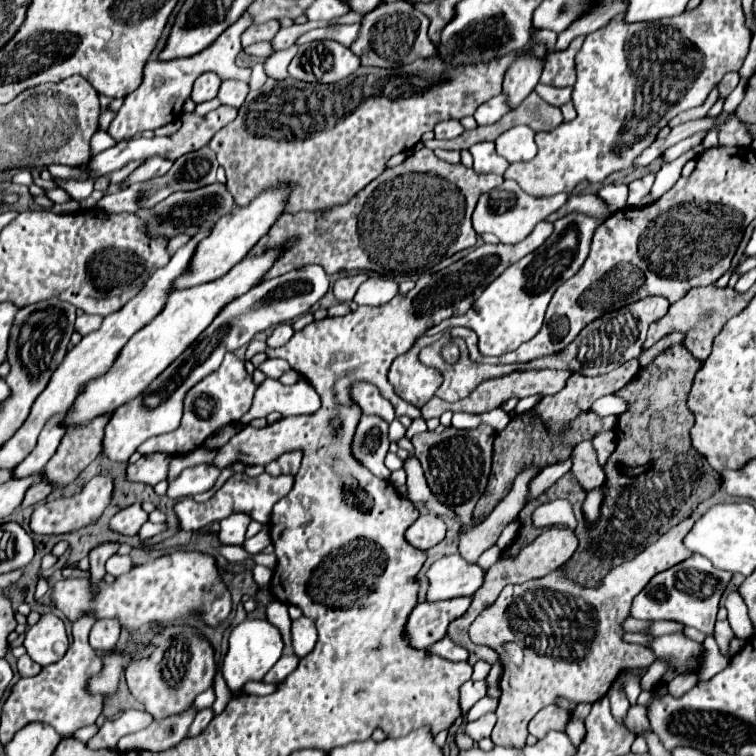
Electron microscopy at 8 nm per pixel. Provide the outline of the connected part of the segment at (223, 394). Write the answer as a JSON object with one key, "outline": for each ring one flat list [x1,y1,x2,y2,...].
{"outline":[[226,354,222,366,214,374,210,374,202,382,198,382,198,386,194,386,190,390,190,394,186,394,186,400,184,400,184,418,182,418,180,428,174,430,174,432,170,432,170,434,148,438,138,448,138,452,140,454,154,454,154,452,182,454,182,452,194,450,198,444,202,446,210,436,214,436,216,432,220,432,226,424,238,422,250,410,256,388,258,386,254,384,252,376,246,372,244,362,238,360,234,354]]}

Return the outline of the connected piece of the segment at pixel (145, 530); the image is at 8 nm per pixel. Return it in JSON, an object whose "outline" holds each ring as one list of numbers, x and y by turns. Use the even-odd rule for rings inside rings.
{"outline":[[148,521,146,526,142,526,142,530,140,530,138,538,140,538,140,542,146,542,148,538,152,538,152,536,156,536,156,534,164,532,164,530,166,530,166,524,152,524,152,522]]}

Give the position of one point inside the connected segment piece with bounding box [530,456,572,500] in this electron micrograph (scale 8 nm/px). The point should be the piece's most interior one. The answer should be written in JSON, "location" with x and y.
{"location":[552,473]}

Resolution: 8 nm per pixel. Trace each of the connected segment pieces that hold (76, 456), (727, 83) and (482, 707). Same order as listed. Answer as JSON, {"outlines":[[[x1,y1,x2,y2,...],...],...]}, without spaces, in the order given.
{"outlines":[[[102,414,90,424,72,426,64,434,56,454,48,460,44,478,56,486,66,486,72,482,102,452,104,428,110,416,112,414]],[[734,72,734,74,726,74,726,76,718,82,718,94,720,94,720,98,726,98,726,96,736,88,738,80,740,80,740,76,738,76,736,72]],[[484,696,482,700,478,700,478,702,470,708,470,712,468,712,468,720,478,720,478,718,484,716,486,712,494,712,496,706,498,706,498,700,496,700,496,698,488,698,488,696]]]}

